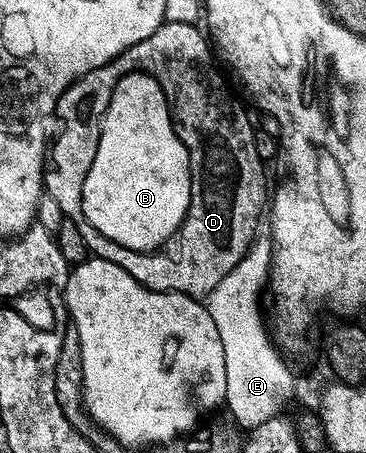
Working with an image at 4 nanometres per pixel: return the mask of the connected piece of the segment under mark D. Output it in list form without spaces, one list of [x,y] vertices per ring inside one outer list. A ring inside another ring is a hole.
[[[164,21],[147,40],[139,40],[131,48],[127,48],[115,60],[87,72],[79,80],[72,82],[59,96],[55,111],[56,121],[61,121],[61,127],[56,127],[47,150],[47,165],[43,179],[43,190],[59,204],[62,215],[74,222],[79,228],[79,234],[86,242],[88,253],[94,258],[111,260],[111,264],[119,264],[127,276],[131,276],[141,286],[148,290],[170,290],[172,294],[189,294],[192,298],[201,300],[209,295],[239,264],[239,260],[249,250],[255,235],[258,233],[257,221],[261,218],[261,209],[267,206],[267,190],[265,194],[265,166],[261,163],[261,154],[257,151],[257,138],[253,135],[253,126],[245,115],[245,110],[233,99],[231,91],[225,87],[217,66],[213,63],[214,51],[211,42],[204,33],[197,31],[198,27],[191,23],[175,23]],[[124,74],[152,74],[163,88],[167,104],[171,107],[173,127],[183,140],[183,148],[187,148],[187,156],[191,164],[191,194],[189,207],[181,227],[156,250],[132,250],[123,248],[123,244],[115,244],[99,228],[95,228],[87,220],[81,203],[83,180],[87,180],[87,172],[91,172],[91,164],[95,160],[95,148],[99,148],[99,132],[101,131],[101,115],[105,105],[111,100],[111,92],[115,84]]]

